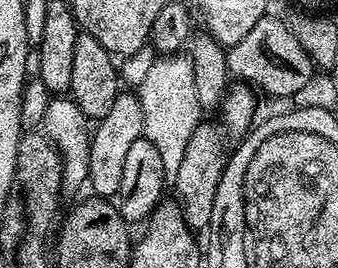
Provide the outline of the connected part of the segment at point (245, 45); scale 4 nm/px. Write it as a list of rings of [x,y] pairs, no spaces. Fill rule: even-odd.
[[[272,18],[258,21],[258,25],[238,41],[238,45],[227,48],[228,73],[233,80],[251,85],[265,96],[293,96],[313,77],[314,68],[306,49],[302,49],[287,22],[283,18]]]

